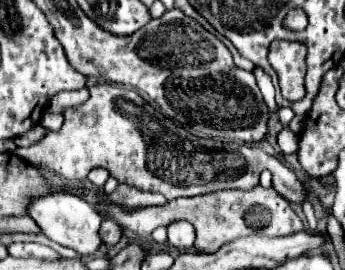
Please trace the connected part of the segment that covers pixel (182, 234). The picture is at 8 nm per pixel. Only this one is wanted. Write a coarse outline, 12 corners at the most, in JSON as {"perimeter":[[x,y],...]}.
{"perimeter":[[174,221],[168,243],[178,249],[192,247],[194,227],[188,221]]}

